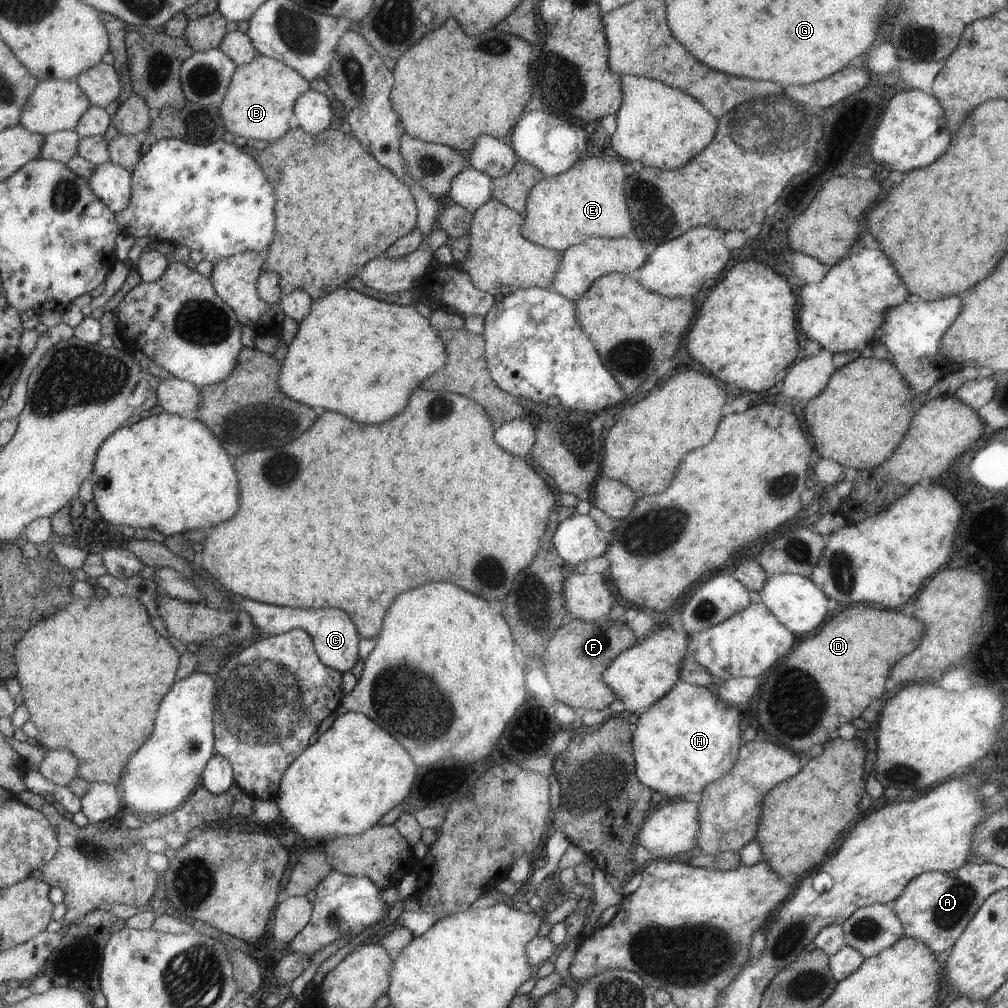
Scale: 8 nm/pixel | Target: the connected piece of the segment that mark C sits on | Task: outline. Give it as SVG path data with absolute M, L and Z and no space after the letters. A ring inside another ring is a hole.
M232 595L229 604L233 611L244 611L254 618L255 626L259 632L266 632L270 635L279 635L292 629L304 629L312 636L315 651L319 654L320 660L325 665L339 670L340 672L350 671L352 666L358 662L358 638L356 627L351 616L336 608L326 610L294 610L294 608L269 605L252 599L245 599L240 595Z

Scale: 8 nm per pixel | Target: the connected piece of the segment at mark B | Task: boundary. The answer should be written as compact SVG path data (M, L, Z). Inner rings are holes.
M258 54L252 62L235 68L230 90L218 107L226 130L247 139L266 140L272 143L290 131L290 120L295 113L295 104L299 96L308 89L310 84L296 69L267 54Z

